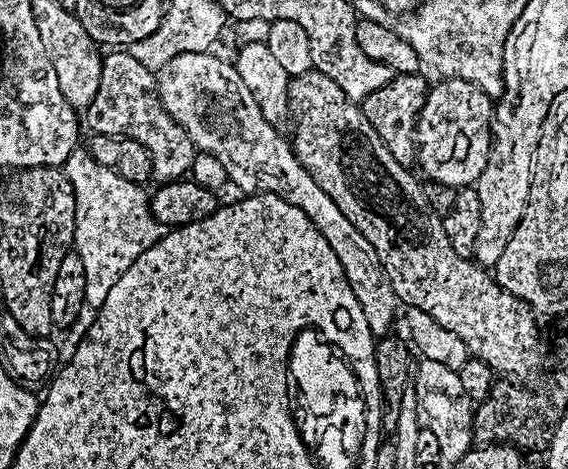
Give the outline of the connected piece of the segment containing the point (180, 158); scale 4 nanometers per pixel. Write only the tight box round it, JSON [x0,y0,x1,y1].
[82,51,198,183]

